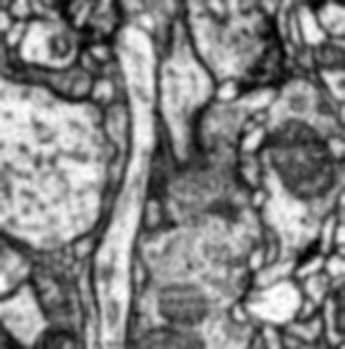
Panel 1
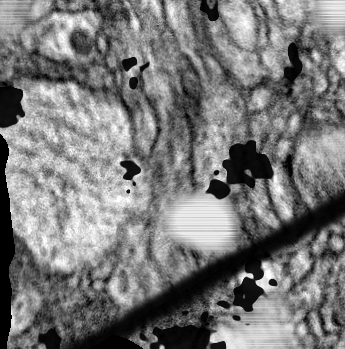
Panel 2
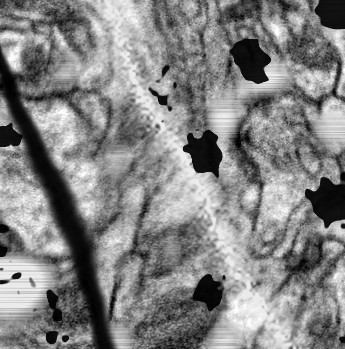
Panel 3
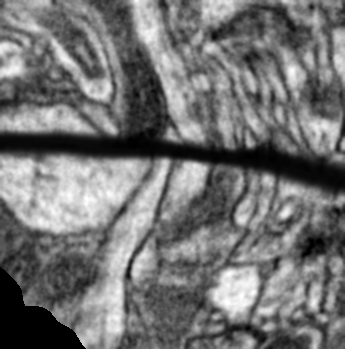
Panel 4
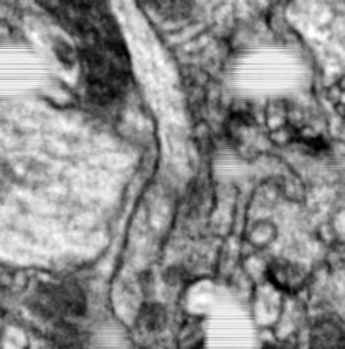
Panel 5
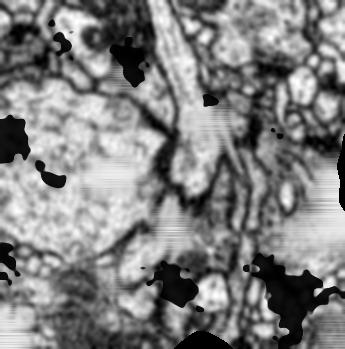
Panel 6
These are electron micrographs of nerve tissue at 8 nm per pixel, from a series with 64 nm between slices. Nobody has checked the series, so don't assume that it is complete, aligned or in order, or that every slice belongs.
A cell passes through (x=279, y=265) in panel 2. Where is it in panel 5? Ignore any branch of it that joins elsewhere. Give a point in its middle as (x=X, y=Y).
(x=206, y=297)

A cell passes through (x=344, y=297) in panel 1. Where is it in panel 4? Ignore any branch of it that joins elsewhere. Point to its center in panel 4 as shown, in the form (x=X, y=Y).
(x=344, y=299)

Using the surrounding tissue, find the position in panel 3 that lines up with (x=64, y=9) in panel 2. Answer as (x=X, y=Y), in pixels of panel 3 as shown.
(x=16, y=26)

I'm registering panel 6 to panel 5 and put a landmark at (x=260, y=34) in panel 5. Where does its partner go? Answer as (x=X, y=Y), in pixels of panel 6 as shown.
(x=295, y=42)

